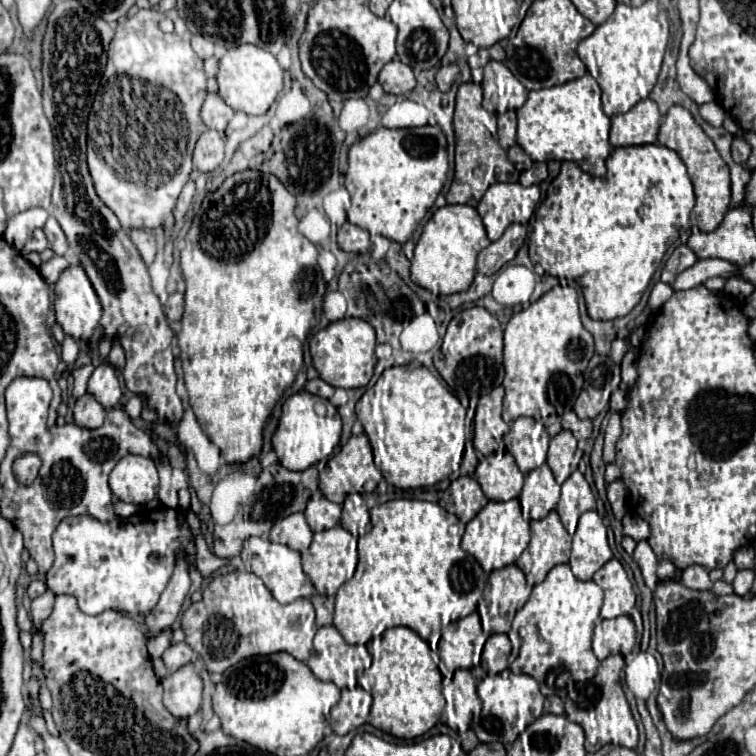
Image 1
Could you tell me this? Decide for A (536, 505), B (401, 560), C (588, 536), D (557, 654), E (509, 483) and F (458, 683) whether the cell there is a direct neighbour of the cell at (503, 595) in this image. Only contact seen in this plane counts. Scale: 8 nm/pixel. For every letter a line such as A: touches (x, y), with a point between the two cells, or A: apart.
A: apart
B: touches (482, 593)
C: apart
D: touches (524, 603)
E: apart
F: apart

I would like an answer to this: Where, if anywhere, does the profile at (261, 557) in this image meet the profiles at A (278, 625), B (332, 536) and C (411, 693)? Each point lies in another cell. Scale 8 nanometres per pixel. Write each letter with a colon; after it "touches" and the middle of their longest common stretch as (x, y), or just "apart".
A: touches (269, 589)
B: touches (307, 576)
C: apart

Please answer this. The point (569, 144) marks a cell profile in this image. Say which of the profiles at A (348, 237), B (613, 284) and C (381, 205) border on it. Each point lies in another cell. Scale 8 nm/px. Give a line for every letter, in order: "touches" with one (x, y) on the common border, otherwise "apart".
A: apart
B: touches (586, 171)
C: apart

